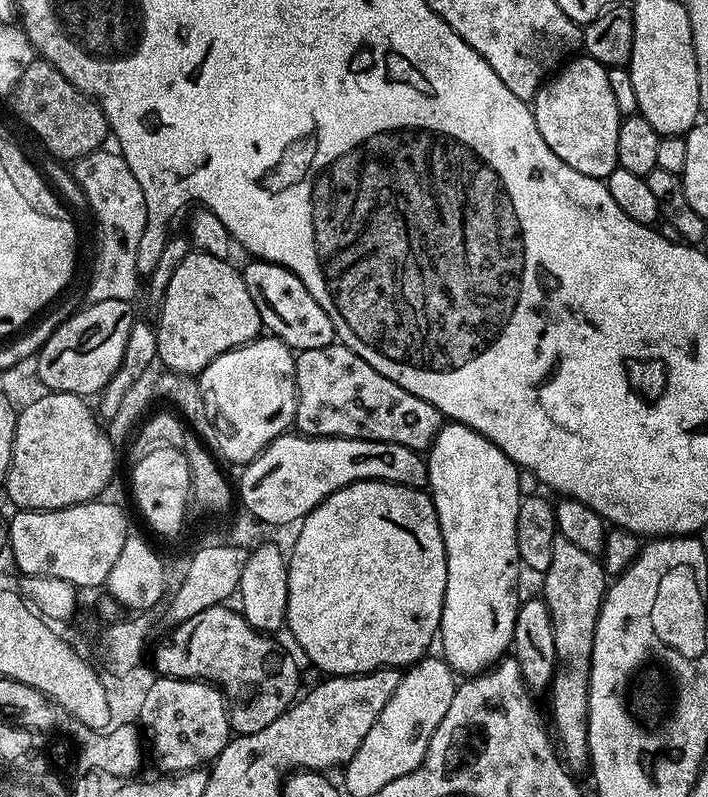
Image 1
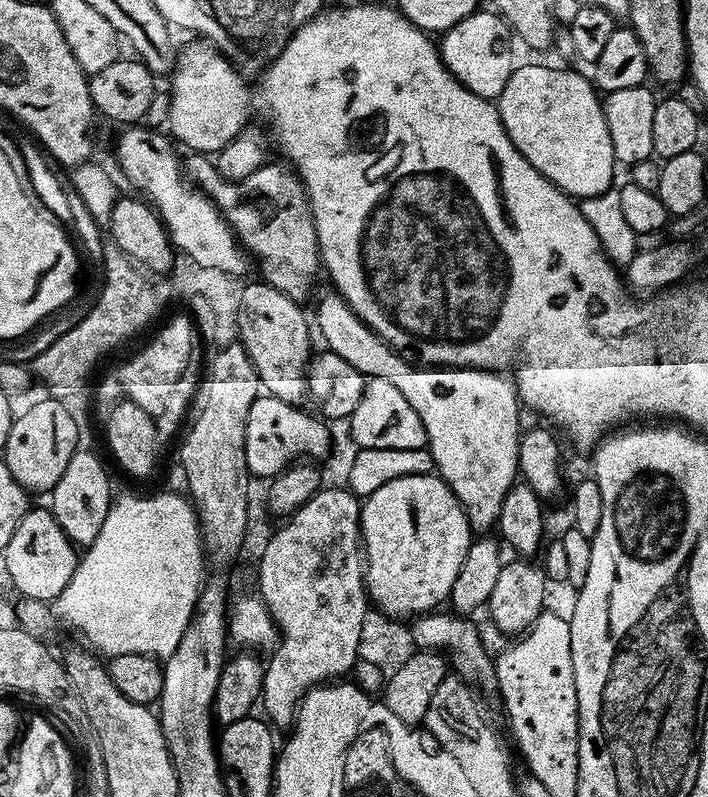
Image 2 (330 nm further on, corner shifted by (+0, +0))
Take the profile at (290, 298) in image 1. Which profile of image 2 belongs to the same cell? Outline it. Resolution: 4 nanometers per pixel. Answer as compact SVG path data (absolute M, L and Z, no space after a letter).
M189 151L182 167L189 180L198 185L224 213L249 257L260 259L263 283L297 302L312 288L316 271L321 271L320 247L312 209L308 207L308 189L291 167L269 162L241 180L226 180L205 153Z

